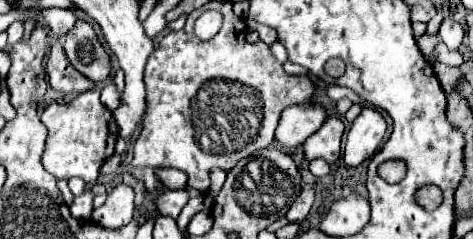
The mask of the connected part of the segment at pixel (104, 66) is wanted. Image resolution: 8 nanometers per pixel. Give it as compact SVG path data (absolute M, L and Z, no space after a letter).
M76 20L74 28L66 34L66 40L64 40L64 50L66 50L66 56L70 60L70 64L82 72L86 78L90 78L92 82L106 82L114 68L112 68L112 62L110 62L110 56L108 52L104 50L104 46L98 42L98 36L96 36L96 30L94 26L88 22L88 20Z

